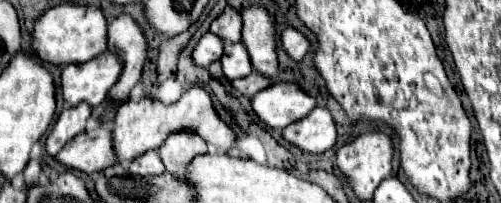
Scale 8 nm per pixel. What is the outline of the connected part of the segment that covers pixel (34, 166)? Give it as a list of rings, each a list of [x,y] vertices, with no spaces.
[[[30,160],[28,166],[26,166],[26,170],[24,170],[24,178],[26,178],[26,182],[36,184],[38,176],[40,176],[40,162],[38,160]]]

